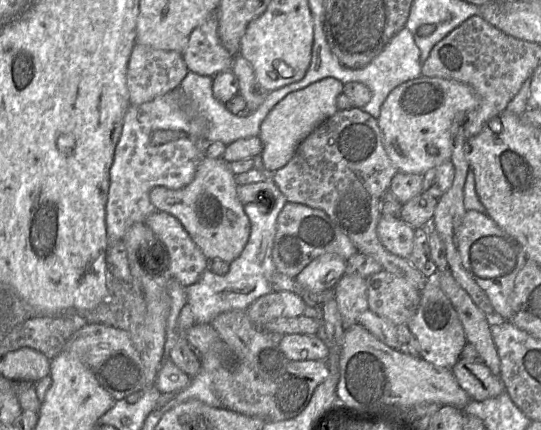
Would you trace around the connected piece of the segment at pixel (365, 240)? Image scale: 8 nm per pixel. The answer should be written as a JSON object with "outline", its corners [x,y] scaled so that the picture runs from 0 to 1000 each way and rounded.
{"outline":[[[651,249],[647,253],[641,253],[641,256],[625,256],[617,267],[614,267],[612,272],[604,274],[599,284],[595,284],[573,314],[569,314],[549,342],[545,356],[543,356],[543,363],[538,367],[538,372],[521,391],[514,393],[512,398],[505,400],[503,402],[503,419],[505,423],[514,433],[514,437],[519,442],[519,447],[523,449],[523,453],[529,458],[530,463],[530,470],[542,470],[542,472],[553,472],[553,474],[560,474],[560,477],[566,477],[566,479],[571,479],[575,484],[582,484],[582,486],[590,486],[590,488],[595,488],[597,493],[601,493],[604,498],[604,502],[645,551],[645,556],[651,560],[651,565],[656,570],[656,574],[660,577],[662,586],[667,586],[675,593],[680,593],[684,598],[688,598],[693,607],[697,607],[710,628],[721,633],[721,635],[726,635],[738,644],[743,644],[747,647],[749,651],[752,651],[758,660],[762,660],[771,674],[778,677],[786,660],[789,658],[791,651],[800,651],[800,649],[791,649],[787,647],[773,626],[769,626],[762,614],[760,609],[756,607],[756,602],[752,600],[743,600],[739,595],[734,595],[734,593],[728,593],[725,591],[723,586],[719,586],[704,565],[701,551],[699,551],[699,544],[697,544],[697,521],[701,516],[701,509],[702,505],[706,502],[704,500],[704,486],[702,486],[702,470],[704,470],[704,463],[706,463],[706,456],[710,453],[710,449],[719,442],[719,435],[721,435],[721,426],[723,426],[723,419],[726,414],[726,409],[732,405],[732,400],[736,398],[734,388],[730,386],[730,381],[721,372],[721,367],[717,365],[712,347],[710,347],[710,340],[708,340],[708,330],[706,330],[706,312],[704,312],[704,305],[701,300],[701,293],[699,293],[699,284],[693,274],[689,274],[684,265],[677,263],[671,253],[667,251],[656,251],[656,249]]]}

